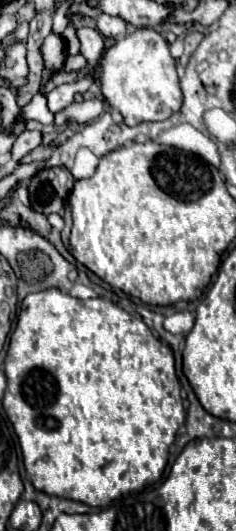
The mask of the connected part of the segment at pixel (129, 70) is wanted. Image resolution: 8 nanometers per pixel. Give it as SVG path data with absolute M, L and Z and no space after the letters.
M139 28L133 34L119 38L103 54L99 82L101 82L103 98L109 102L109 106L113 110L119 110L123 114L125 124L131 124L131 126L135 126L139 122L147 122L147 120L167 120L171 114L175 114L181 108L181 102L183 102L183 92L179 88L175 58L171 56L169 42L159 32L155 32L153 28Z

